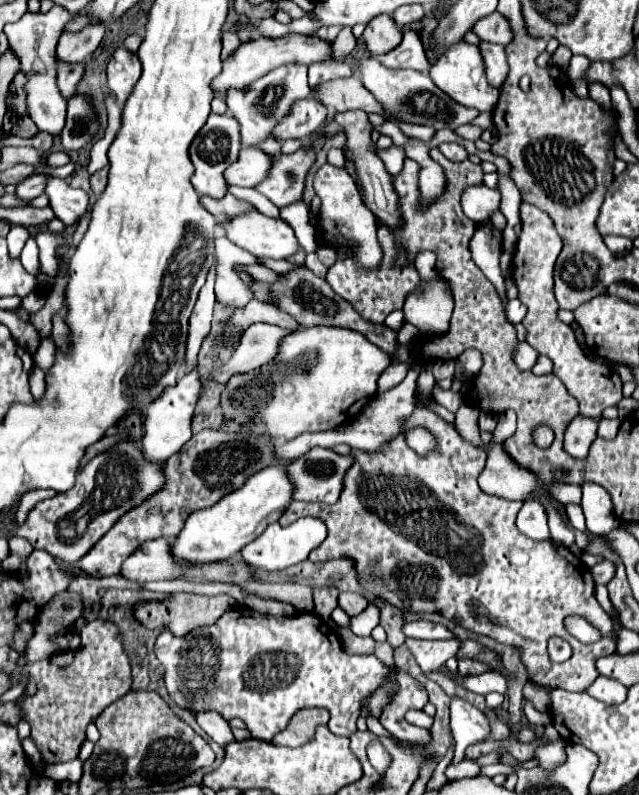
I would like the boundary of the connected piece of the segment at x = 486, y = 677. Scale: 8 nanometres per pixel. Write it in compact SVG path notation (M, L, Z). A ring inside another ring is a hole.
M456 672L452 673L451 677L464 689L484 696L494 691L506 695L508 689L505 678L495 672L486 672L475 676L468 675L466 677L461 677Z

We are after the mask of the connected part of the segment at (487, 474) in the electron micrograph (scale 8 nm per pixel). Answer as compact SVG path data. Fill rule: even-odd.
M481 432L481 439L488 446L488 452L487 465L479 475L479 487L489 495L523 501L529 491L535 491L533 473L527 473L519 465L513 465L513 461L505 457L502 444L492 443L492 438L492 433Z

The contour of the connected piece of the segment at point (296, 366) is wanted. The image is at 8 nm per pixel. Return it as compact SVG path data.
M301 327L299 331L289 333L285 335L285 339L281 339L281 347L273 363L265 363L257 371L233 375L225 383L225 391L221 393L223 419L235 419L241 425L247 421L263 421L271 439L285 441L307 431L329 431L353 419L353 415L357 415L363 405L373 399L373 395L377 393L377 379L389 365L389 355L377 345L369 343L357 331L343 327Z

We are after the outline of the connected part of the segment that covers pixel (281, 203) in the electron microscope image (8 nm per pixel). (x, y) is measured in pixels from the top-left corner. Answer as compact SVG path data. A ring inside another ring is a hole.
M299 149L293 155L273 155L273 167L269 175L255 187L277 207L285 207L303 195L305 175L315 163L315 151ZM293 175L293 177L291 177Z

